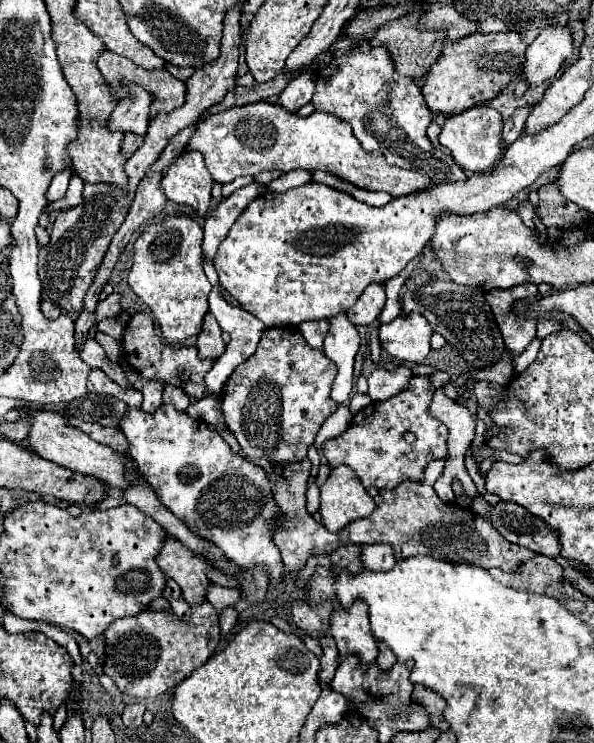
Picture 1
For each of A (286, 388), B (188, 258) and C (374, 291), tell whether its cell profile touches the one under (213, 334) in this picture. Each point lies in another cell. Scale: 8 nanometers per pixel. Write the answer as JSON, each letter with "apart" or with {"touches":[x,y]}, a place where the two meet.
{"A":"apart","B":{"touches":[202,323]},"C":"apart"}

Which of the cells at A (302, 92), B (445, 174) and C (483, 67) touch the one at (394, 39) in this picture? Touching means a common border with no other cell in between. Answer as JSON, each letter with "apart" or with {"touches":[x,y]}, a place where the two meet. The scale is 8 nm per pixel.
{"A":"apart","B":{"touches":[392,62]},"C":{"touches":[434,63]}}

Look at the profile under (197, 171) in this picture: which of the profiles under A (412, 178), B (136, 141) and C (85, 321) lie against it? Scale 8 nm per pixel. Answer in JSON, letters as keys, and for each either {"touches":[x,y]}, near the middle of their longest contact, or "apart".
{"A":{"touches":[203,161]},"B":"apart","C":{"touches":[163,174]}}

